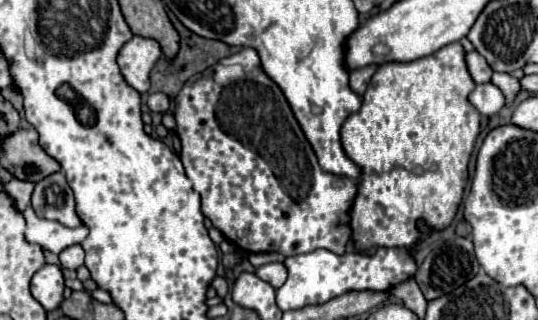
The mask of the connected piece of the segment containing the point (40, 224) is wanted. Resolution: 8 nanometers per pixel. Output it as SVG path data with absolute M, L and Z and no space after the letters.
M32 207L24 209L24 217L26 217L26 225L28 225L26 239L30 243L38 243L42 249L48 249L52 253L60 253L70 245L82 243L88 235L86 225L80 225L76 229L64 227L58 221L46 221L46 219L36 217Z

